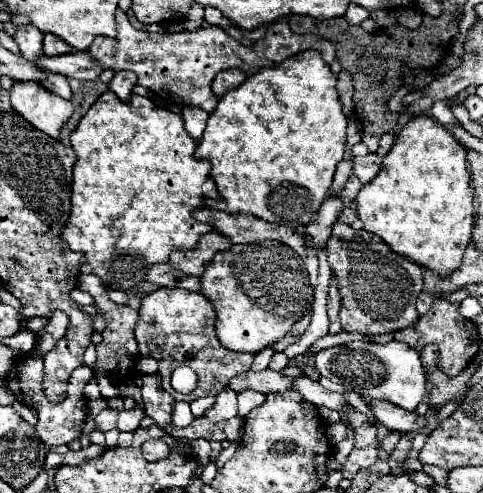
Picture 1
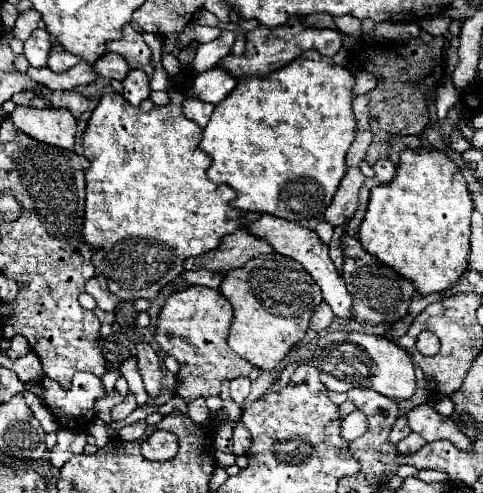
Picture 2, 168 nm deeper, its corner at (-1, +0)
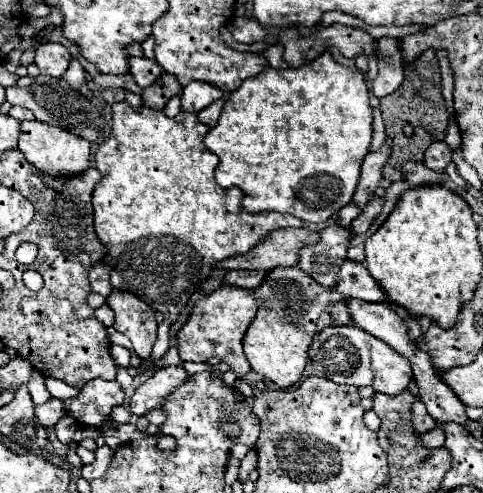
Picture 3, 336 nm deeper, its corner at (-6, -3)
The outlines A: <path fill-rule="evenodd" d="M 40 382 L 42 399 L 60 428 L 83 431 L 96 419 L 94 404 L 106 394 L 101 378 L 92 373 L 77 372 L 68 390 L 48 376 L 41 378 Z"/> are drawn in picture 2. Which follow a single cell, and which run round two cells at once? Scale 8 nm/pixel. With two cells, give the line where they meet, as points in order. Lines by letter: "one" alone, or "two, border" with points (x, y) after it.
A: one

